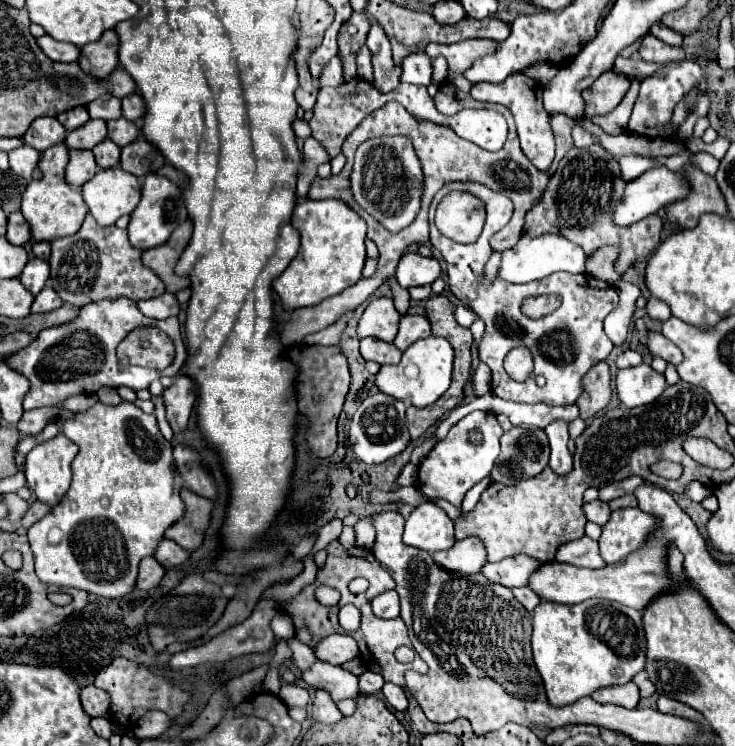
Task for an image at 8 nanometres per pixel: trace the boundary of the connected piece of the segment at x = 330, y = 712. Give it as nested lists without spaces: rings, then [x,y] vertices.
[[[317,691],[315,693],[315,701],[313,701],[313,713],[311,713],[311,719],[317,721],[317,723],[325,723],[325,725],[331,725],[331,723],[337,723],[341,721],[341,713],[337,709],[337,705],[331,701],[331,697],[325,693],[325,691]]]

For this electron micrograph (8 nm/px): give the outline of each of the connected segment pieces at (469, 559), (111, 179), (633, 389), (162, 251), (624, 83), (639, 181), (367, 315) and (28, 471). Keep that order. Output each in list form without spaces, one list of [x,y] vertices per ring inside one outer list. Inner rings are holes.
[[[477,537],[461,539],[451,549],[433,553],[433,559],[439,567],[449,569],[449,571],[457,571],[463,575],[479,573],[481,567],[487,563],[485,545]]]
[[[121,167],[101,169],[83,185],[83,199],[99,225],[113,225],[121,215],[129,215],[137,207],[141,181]]]
[[[641,363],[629,369],[619,369],[615,377],[617,397],[625,407],[641,407],[653,403],[665,389],[665,377]]]
[[[187,219],[173,231],[173,235],[171,235],[171,239],[167,239],[167,243],[143,253],[143,265],[153,269],[163,279],[169,293],[177,293],[177,291],[189,287],[189,283],[191,283],[189,277],[175,275],[175,265],[177,265],[181,253],[185,251],[185,247],[189,245],[191,233],[193,233],[193,223],[191,223],[191,219]]]
[[[613,69],[605,71],[589,89],[583,91],[585,99],[585,117],[605,115],[617,107],[617,103],[629,91],[629,81],[625,75],[617,75]]]
[[[655,167],[655,169],[649,169],[647,173],[643,173],[641,177],[637,177],[635,181],[629,181],[627,187],[625,187],[625,195],[623,199],[619,201],[619,205],[615,207],[613,211],[613,225],[619,225],[619,227],[629,227],[653,213],[657,213],[663,205],[667,203],[673,203],[677,199],[683,199],[685,195],[689,193],[689,183],[685,181],[683,175],[679,173],[673,173],[669,171],[667,167]]]
[[[387,297],[373,299],[361,315],[361,321],[357,325],[357,335],[359,339],[375,337],[375,339],[391,343],[397,335],[399,319],[401,315],[393,307],[393,299],[387,299]]]
[[[63,433],[35,445],[25,461],[25,477],[37,499],[57,505],[71,485],[71,461],[79,447]]]

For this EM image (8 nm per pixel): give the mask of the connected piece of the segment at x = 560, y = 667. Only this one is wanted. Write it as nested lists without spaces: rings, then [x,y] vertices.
[[[587,599],[577,605],[559,605],[553,601],[541,601],[533,615],[533,659],[543,679],[545,695],[549,705],[563,707],[571,705],[579,697],[587,697],[593,691],[609,685],[629,683],[637,671],[645,669],[645,631],[641,613],[621,603],[605,599]]]

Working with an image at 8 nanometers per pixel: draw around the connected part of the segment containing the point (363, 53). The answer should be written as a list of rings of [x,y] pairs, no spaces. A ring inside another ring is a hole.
[[[365,45],[357,51],[357,75],[359,75],[361,79],[367,79],[367,81],[371,81],[371,79],[373,79],[371,53],[369,53],[369,49],[367,49]]]

